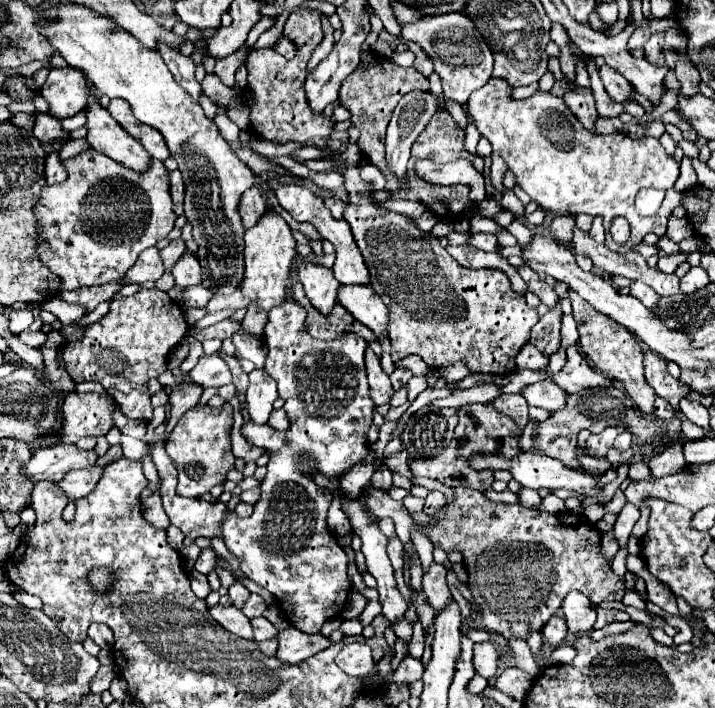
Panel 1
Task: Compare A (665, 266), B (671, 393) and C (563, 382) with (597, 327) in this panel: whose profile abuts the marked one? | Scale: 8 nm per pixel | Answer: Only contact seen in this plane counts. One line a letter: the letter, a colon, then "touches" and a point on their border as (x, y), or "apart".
A: apart
B: touches (646, 378)
C: touches (590, 362)

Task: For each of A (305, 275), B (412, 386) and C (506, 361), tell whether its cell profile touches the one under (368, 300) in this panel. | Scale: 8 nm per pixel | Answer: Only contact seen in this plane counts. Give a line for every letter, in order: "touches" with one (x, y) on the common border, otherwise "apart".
A: touches (337, 293)
B: apart
C: touches (384, 305)

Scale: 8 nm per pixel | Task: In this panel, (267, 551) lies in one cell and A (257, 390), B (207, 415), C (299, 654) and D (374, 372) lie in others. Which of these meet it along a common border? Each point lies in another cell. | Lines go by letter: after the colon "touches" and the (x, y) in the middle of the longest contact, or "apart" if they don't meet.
A: touches (272, 379)
B: touches (177, 476)
C: touches (304, 631)
D: touches (367, 378)

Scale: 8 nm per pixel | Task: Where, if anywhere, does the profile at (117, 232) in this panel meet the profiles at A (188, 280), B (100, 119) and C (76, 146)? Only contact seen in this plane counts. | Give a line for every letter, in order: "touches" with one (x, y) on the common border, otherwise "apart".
A: apart
B: touches (121, 163)
C: touches (77, 153)

